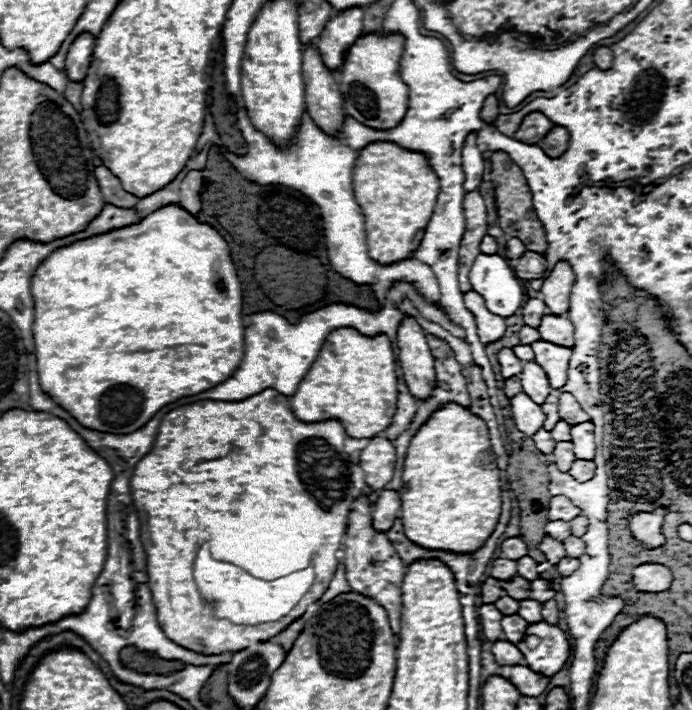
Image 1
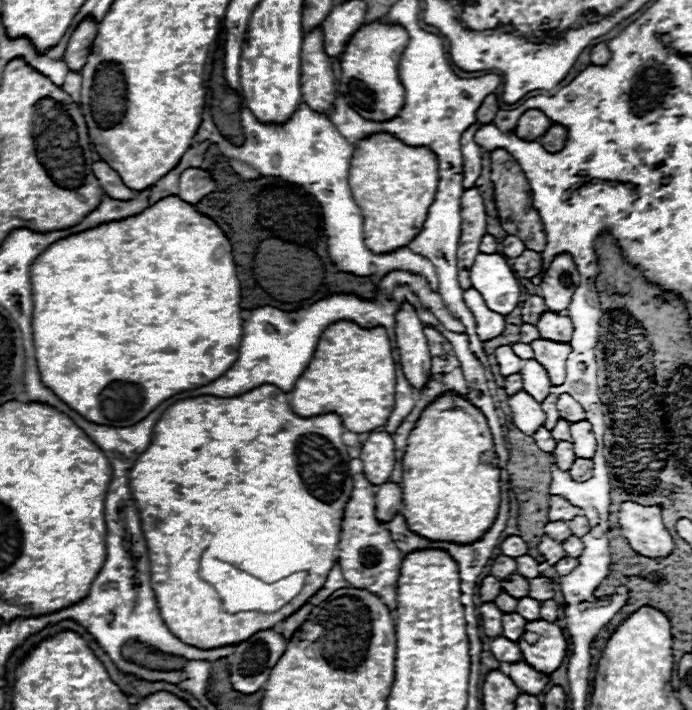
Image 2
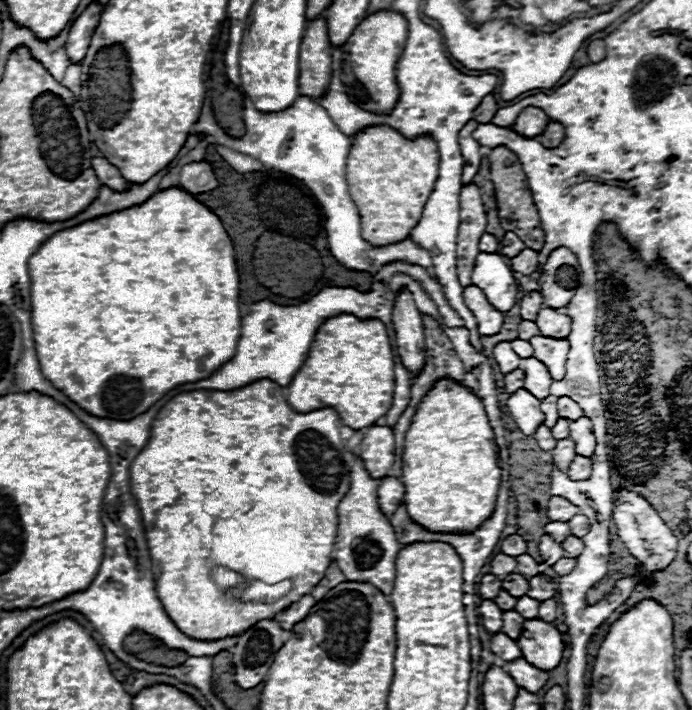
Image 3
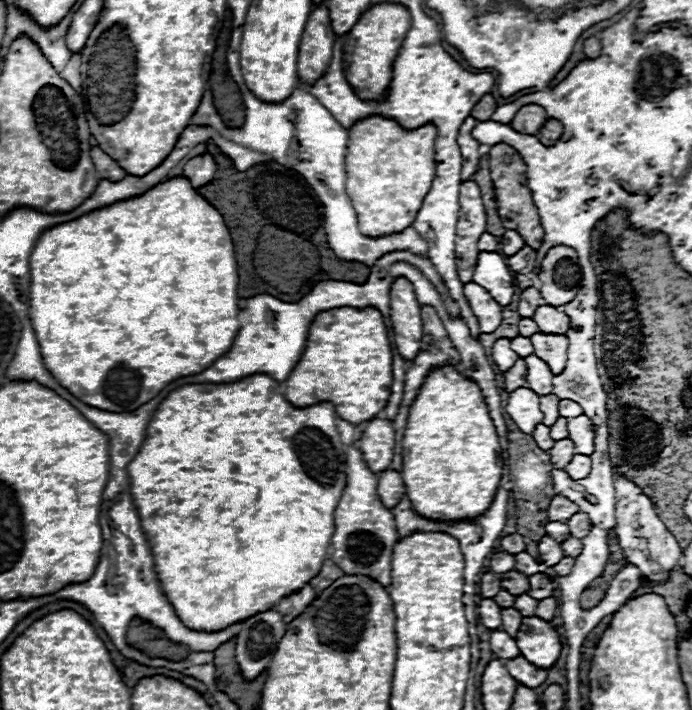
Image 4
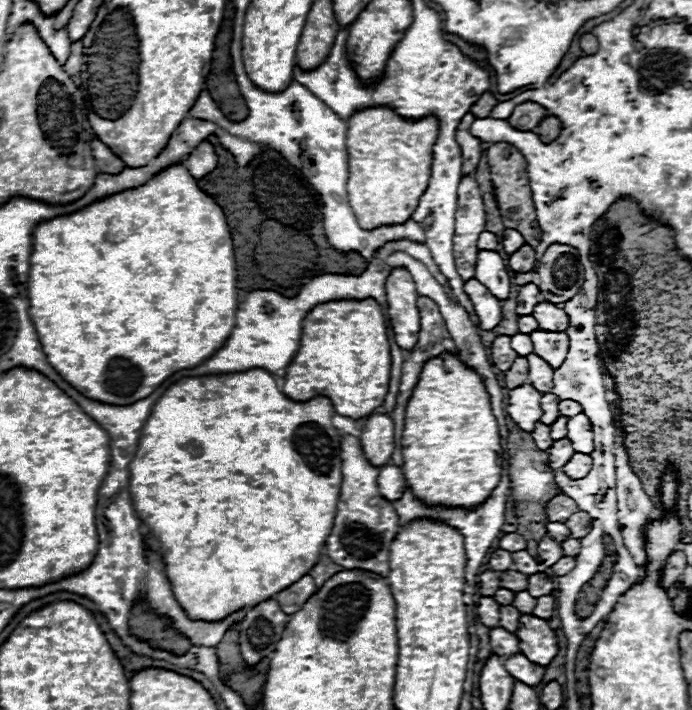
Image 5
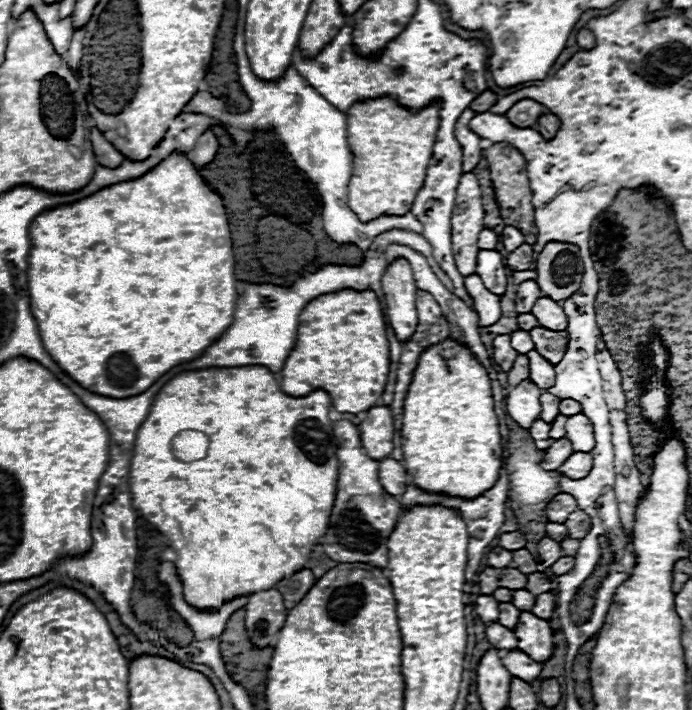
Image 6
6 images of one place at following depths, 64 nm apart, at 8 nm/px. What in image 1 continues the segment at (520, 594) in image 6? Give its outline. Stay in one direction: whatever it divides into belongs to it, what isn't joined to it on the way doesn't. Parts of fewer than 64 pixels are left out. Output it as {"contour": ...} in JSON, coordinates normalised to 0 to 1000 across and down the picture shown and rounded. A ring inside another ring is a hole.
{"contour":[[[754,845],[751,848],[751,859],[749,865],[763,876],[763,879],[772,879],[772,876],[783,876],[783,851],[775,848],[775,845]]]}

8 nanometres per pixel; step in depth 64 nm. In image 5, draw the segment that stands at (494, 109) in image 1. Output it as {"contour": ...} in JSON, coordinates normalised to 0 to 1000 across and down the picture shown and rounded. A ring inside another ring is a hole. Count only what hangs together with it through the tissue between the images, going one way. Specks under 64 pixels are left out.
{"contour":[[[702,130],[702,132],[697,132],[697,135],[691,138],[688,149],[682,149],[679,161],[685,161],[688,166],[705,166],[708,158],[711,158],[711,152],[714,152],[717,146],[720,146],[720,141],[717,141],[708,130]]]}

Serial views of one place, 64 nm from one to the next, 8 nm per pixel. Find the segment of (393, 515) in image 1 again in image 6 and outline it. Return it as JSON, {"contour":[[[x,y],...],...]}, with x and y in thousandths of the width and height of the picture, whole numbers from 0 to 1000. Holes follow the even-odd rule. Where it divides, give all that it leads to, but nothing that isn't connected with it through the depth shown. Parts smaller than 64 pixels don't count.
{"contour":[[[555,645],[555,651],[549,651],[549,682],[555,685],[558,696],[566,696],[566,699],[584,696],[592,682],[584,654],[566,645]]]}

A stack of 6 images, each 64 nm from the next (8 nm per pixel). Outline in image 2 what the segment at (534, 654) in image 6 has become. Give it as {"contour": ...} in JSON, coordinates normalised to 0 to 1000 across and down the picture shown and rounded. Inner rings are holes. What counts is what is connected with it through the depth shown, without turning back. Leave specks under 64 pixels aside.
{"contour":[[[780,873],[780,876],[763,876],[760,890],[772,890],[780,899],[775,907],[763,907],[751,899],[749,913],[757,921],[757,932],[763,932],[763,938],[769,938],[786,949],[798,949],[801,944],[806,944],[806,938],[815,932],[815,924],[821,915],[821,904],[818,904],[812,887],[798,876]]]}

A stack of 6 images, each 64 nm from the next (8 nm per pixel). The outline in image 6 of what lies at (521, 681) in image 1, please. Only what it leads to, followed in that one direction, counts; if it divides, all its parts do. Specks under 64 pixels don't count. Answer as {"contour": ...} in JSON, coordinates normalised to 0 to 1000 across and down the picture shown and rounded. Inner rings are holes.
{"contour":[[[737,915],[725,927],[725,935],[734,941],[734,946],[743,955],[751,955],[751,958],[757,958],[763,963],[769,963],[772,958],[777,958],[777,952],[783,946],[783,935],[772,932],[769,927],[763,927],[763,921],[757,921],[751,915]]]}

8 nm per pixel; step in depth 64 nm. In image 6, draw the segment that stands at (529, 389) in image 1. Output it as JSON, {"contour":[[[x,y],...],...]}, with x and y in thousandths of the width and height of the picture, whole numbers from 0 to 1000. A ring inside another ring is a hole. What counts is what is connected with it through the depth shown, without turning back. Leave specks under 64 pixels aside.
{"contour":[[[769,493],[769,499],[760,499],[763,507],[766,507],[766,535],[783,546],[783,549],[792,549],[801,538],[801,515],[789,507],[789,504],[780,504],[780,499],[775,499],[775,493]]]}

